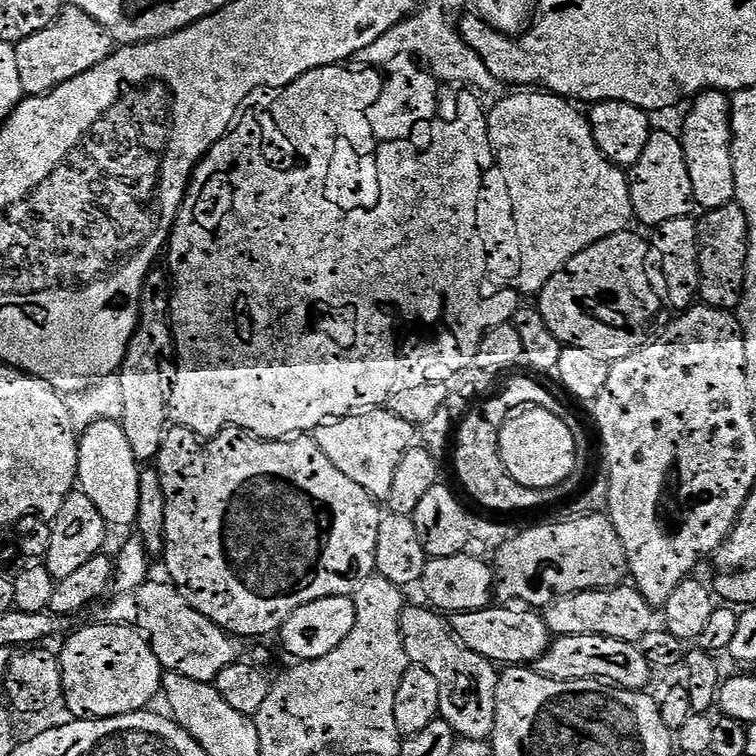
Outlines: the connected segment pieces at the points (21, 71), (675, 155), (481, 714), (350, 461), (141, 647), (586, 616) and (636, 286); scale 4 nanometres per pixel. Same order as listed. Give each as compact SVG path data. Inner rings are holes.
M71 6L61 7L50 26L46 26L46 30L30 34L30 38L16 45L18 74L22 77L25 97L41 96L62 86L62 82L70 82L70 78L78 78L78 74L86 74L86 70L94 70L94 66L112 55L113 51L111 34L98 22L94 22L94 18L86 14L86 10Z
M653 131L651 138L646 142L646 150L642 150L642 158L630 169L630 183L632 185L632 211L637 221L655 226L662 222L670 222L670 218L692 216L694 201L692 199L692 183L690 170L686 166L684 145L679 135L671 136L668 132Z
M405 607L400 615L400 633L409 661L434 674L440 699L439 719L448 723L457 737L487 741L494 730L496 717L497 665L466 650L466 646L462 646L452 633L449 621L439 611L423 607Z
M387 407L370 408L366 412L357 412L350 416L341 416L338 420L320 425L314 433L316 445L346 474L353 482L358 482L377 502L387 501L390 485L394 482L394 470L398 462L413 447L417 429L410 422L402 422Z
M92 622L89 625L89 628L77 627L63 641L63 643L65 642L64 649L59 649L58 652L60 669L62 670L62 682L64 683L62 704L68 707L69 713L67 715L72 718L105 720L111 716L145 711L151 705L148 703L155 696L159 697L162 692L162 669L147 639L136 629L123 624L98 624Z
M635 586L618 588L595 588L589 592L575 592L560 596L542 612L549 633L553 637L564 635L605 635L606 638L620 639L636 644L654 627L652 605L642 598Z
M625 230L600 240L594 246L582 250L582 254L570 258L566 267L554 273L538 294L540 313L542 318L546 318L546 326L554 330L554 338L569 348L590 350L598 354L598 358L609 362L639 352L649 343L648 331L660 312L662 296L659 291L656 293L652 289L652 280L648 277L648 252L650 256L650 246L645 237L643 240L635 236L632 230Z

